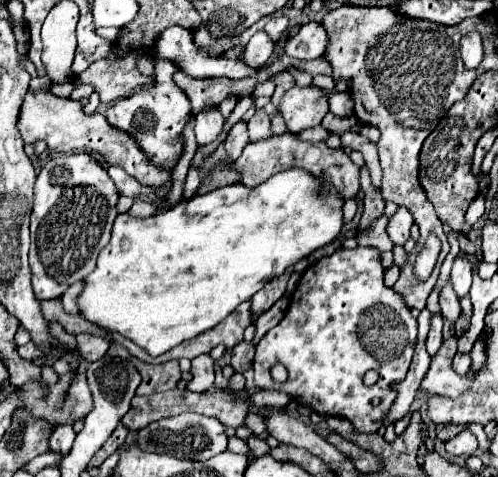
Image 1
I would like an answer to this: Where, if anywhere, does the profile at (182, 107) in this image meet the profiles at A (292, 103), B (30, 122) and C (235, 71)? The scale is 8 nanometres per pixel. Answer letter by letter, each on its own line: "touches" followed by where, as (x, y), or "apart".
A: apart
B: touches (136, 143)
C: touches (165, 58)

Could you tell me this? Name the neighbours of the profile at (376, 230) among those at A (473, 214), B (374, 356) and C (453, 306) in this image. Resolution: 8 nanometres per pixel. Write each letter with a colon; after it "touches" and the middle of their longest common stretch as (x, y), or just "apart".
A: apart
B: touches (370, 246)
C: apart

